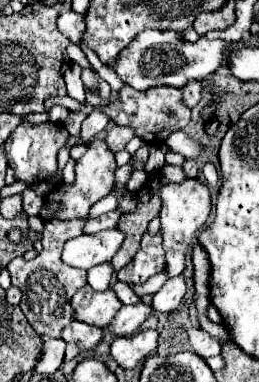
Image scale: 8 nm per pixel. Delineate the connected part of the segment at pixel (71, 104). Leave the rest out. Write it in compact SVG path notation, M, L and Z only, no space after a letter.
M66 95L63 97L49 97L45 101L45 111L48 113L49 109L55 104L62 105L69 111L76 111L82 107L82 104L79 101Z

